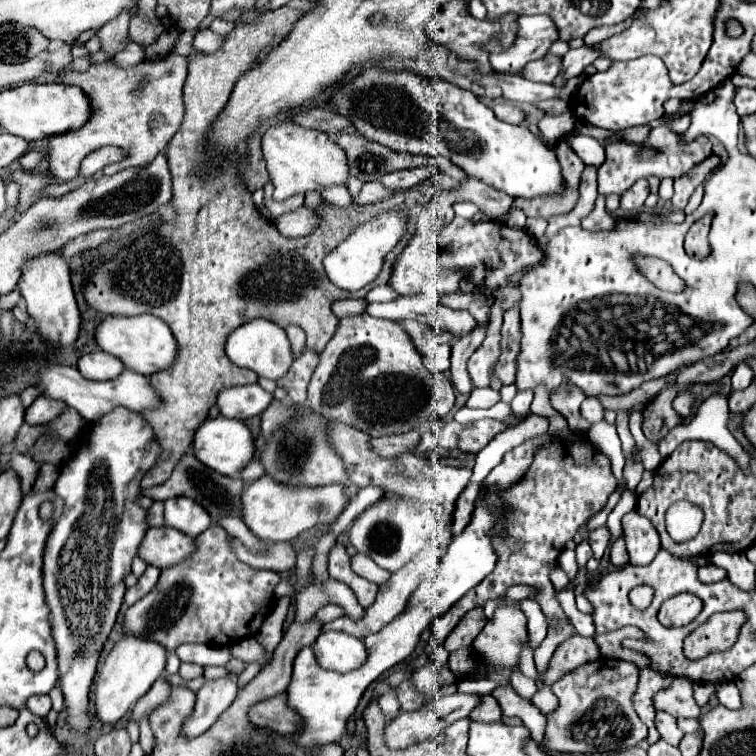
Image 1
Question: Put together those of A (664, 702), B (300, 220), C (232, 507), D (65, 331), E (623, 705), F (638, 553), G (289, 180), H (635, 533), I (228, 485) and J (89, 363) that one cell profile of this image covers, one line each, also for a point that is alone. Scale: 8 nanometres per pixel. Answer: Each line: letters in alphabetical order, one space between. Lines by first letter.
A
B
C I
D
E
F H
G
J

